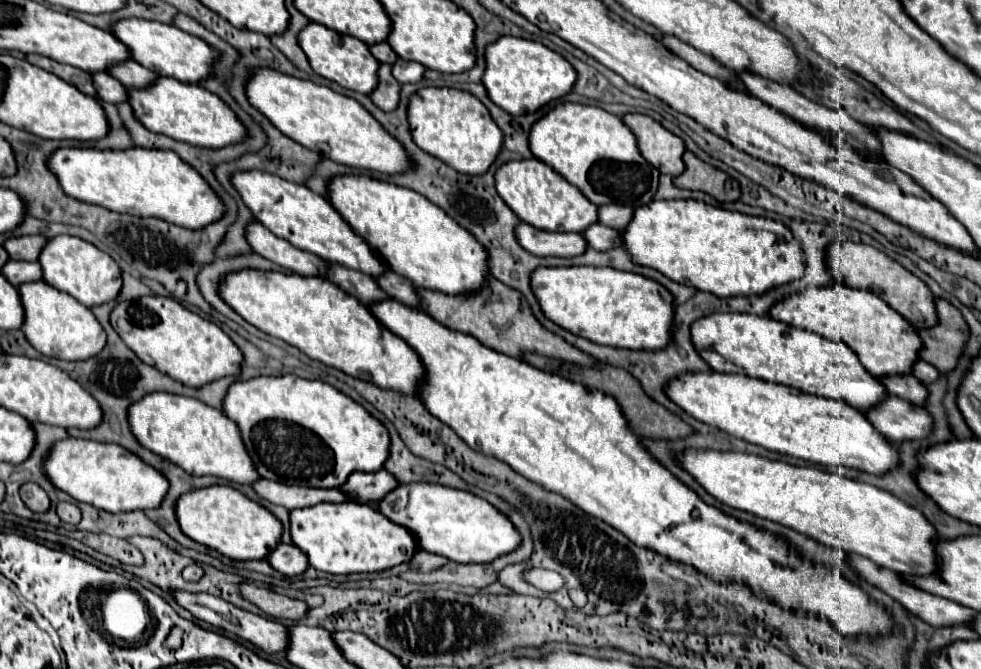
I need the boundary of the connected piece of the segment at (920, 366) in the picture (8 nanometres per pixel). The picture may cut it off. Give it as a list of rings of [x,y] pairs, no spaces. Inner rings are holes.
[[[922,359],[914,363],[912,373],[914,373],[914,377],[916,377],[916,379],[924,381],[926,385],[928,385],[928,383],[934,383],[934,381],[940,377],[940,371],[938,371],[938,369],[934,369],[934,365],[930,365],[930,363],[922,361]]]

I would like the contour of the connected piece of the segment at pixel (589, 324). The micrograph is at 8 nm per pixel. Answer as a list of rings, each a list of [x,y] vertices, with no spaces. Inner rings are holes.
[[[542,267],[532,273],[532,289],[538,295],[542,311],[564,329],[582,335],[594,343],[624,349],[658,349],[644,345],[668,345],[674,323],[674,295],[654,279],[612,267]]]

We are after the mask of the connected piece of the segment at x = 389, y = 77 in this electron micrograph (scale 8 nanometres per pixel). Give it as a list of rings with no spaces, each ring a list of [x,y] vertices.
[[[382,63],[380,65],[380,83],[378,83],[378,89],[374,89],[374,93],[370,93],[372,101],[378,107],[382,107],[384,111],[392,111],[392,109],[398,107],[400,89],[402,89],[402,85],[394,79],[392,65]]]

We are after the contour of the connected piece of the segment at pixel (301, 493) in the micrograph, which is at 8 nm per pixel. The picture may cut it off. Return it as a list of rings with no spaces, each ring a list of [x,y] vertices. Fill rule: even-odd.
[[[260,479],[252,485],[256,493],[264,499],[268,499],[274,505],[284,505],[286,509],[302,509],[312,507],[318,503],[344,503],[350,501],[350,495],[346,495],[340,487],[334,489],[314,489],[314,487],[300,487],[300,485],[284,485],[270,479]]]

